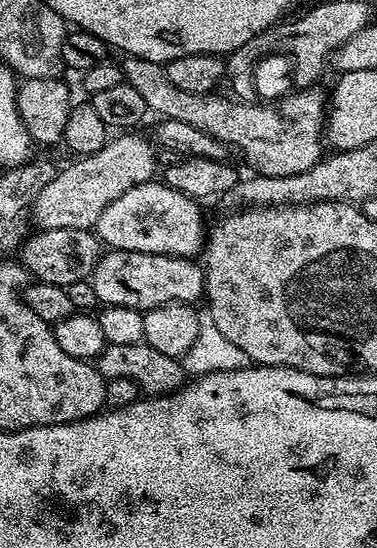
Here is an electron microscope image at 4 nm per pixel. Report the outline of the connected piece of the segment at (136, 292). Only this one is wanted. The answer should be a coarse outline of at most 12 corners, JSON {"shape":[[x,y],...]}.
{"shape":[[108,250],[101,305],[147,310],[204,296],[195,259]]}

